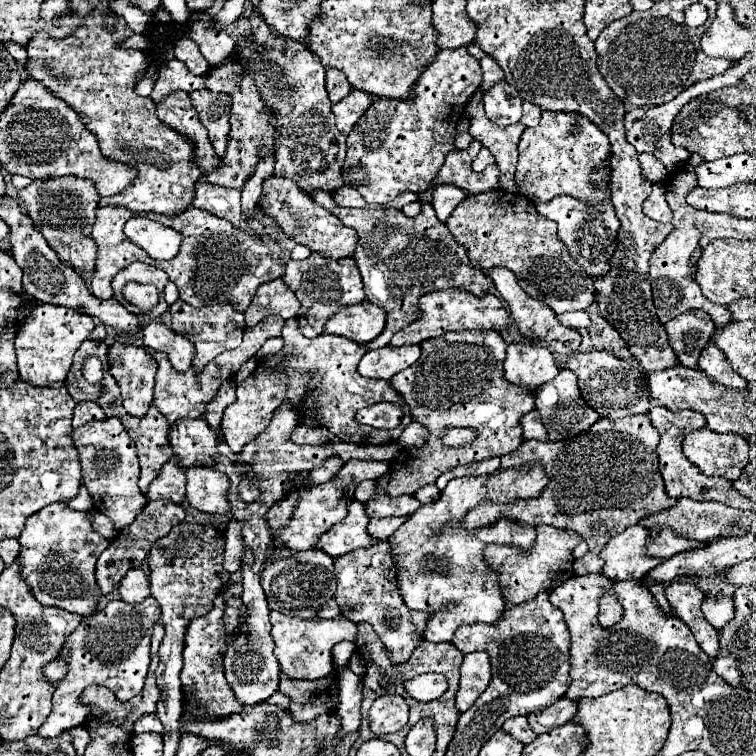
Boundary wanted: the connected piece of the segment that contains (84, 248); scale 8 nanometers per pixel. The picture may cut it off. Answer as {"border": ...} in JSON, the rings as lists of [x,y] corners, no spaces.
{"border":[[[62,176],[50,180],[32,180],[30,186],[18,192],[18,200],[24,212],[32,218],[34,226],[42,232],[48,246],[58,254],[62,262],[80,274],[96,270],[96,244],[90,236],[98,208],[98,192],[90,180],[78,176]]]}

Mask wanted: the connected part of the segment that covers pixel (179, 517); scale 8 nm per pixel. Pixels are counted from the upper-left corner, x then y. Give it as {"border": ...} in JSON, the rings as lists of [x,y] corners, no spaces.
{"border":[[[156,500],[148,502],[144,506],[144,510],[136,516],[134,524],[126,526],[122,532],[118,532],[118,536],[110,542],[110,546],[100,554],[98,562],[96,562],[96,580],[98,580],[98,586],[102,588],[102,594],[110,594],[112,588],[124,578],[124,574],[128,570],[132,570],[134,566],[142,564],[152,548],[152,544],[166,536],[176,524],[184,522],[184,508],[181,504],[174,504],[168,500]]]}

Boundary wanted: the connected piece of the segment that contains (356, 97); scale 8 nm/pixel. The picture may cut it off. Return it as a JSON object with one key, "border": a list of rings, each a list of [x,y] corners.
{"border":[[[352,88],[346,98],[342,98],[340,102],[336,102],[332,106],[332,112],[336,116],[336,128],[342,134],[348,134],[352,130],[352,126],[364,116],[364,112],[374,104],[374,100],[376,98],[372,94]]]}

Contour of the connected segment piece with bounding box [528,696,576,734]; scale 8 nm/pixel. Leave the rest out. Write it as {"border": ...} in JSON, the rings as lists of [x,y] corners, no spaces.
{"border":[[[562,696],[562,698],[560,698],[558,702],[554,702],[552,706],[528,714],[530,728],[534,728],[536,734],[550,732],[550,730],[556,728],[556,726],[566,724],[566,722],[570,720],[570,716],[574,714],[574,708],[576,708],[576,702],[572,702],[570,698]]]}

